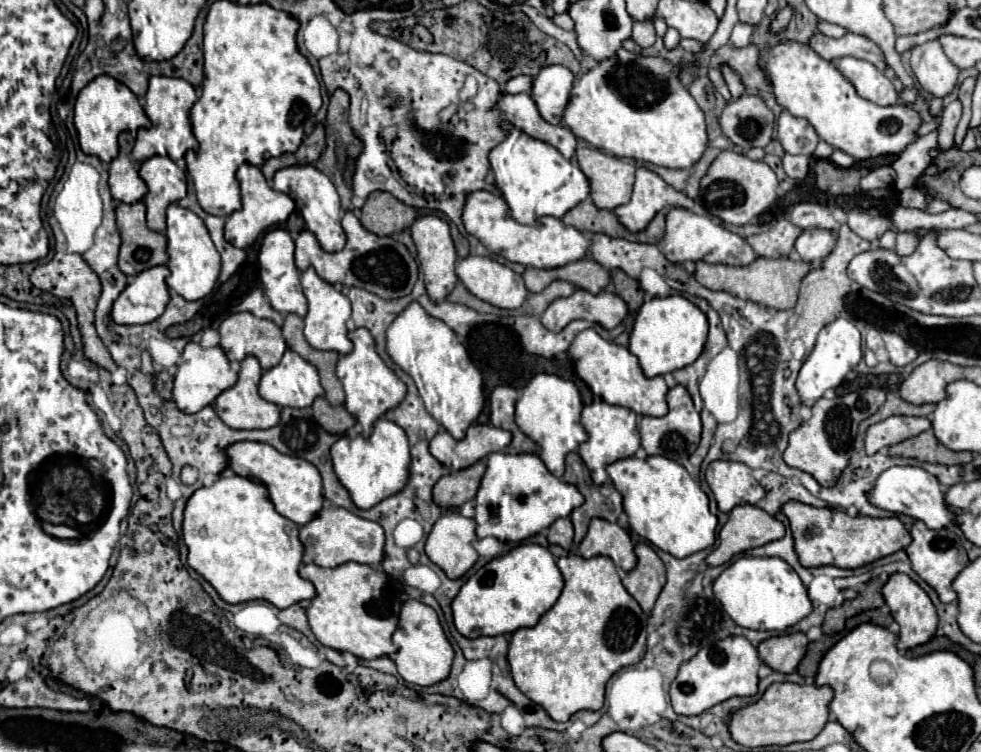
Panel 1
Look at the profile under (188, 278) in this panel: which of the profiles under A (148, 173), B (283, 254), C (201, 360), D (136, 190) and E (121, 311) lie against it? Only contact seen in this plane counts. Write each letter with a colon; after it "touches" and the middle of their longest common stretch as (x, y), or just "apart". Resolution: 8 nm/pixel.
A: touches (166, 214)
B: apart
C: apart
D: apart
E: touches (167, 277)

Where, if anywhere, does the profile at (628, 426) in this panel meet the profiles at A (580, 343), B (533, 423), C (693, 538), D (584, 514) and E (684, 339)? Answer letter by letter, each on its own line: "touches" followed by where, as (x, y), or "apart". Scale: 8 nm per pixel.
A: touches (619, 404)
B: touches (583, 428)
C: touches (612, 462)
D: touches (594, 482)
E: apart

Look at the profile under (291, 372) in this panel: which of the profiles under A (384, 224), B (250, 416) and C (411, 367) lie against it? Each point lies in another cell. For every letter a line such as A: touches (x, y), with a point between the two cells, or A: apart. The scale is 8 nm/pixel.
A: apart
B: touches (265, 398)
C: apart

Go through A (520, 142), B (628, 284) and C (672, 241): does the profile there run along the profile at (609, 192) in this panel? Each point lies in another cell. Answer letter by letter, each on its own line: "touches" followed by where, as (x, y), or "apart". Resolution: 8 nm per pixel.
A: touches (584, 175)
B: apart
C: apart

